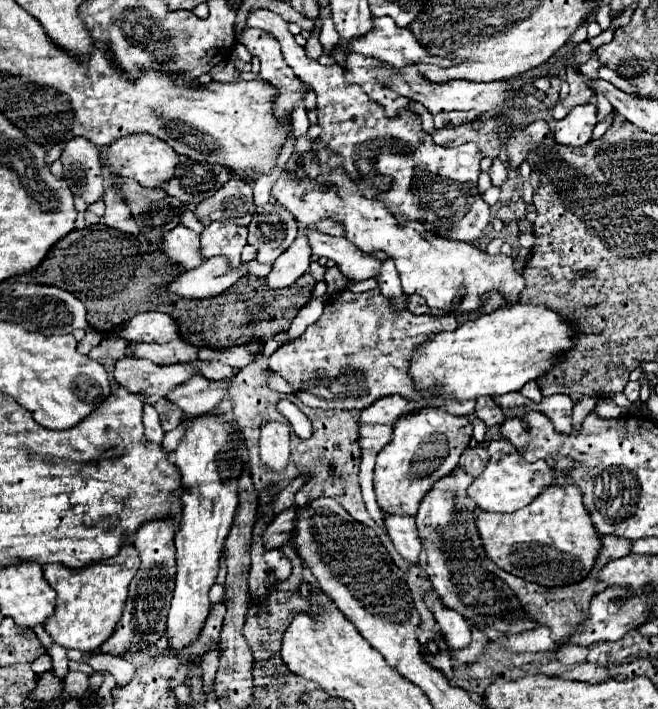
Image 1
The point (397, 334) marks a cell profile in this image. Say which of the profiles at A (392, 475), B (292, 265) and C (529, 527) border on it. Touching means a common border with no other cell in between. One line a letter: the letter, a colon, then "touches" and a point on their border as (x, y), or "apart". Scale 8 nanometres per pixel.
A: touches (430, 405)
B: apart
C: apart

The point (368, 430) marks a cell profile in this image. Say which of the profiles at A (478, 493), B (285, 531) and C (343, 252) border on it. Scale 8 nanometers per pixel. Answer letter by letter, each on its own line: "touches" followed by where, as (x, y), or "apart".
A: apart
B: apart
C: apart

